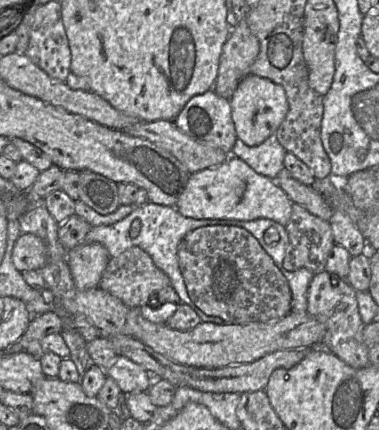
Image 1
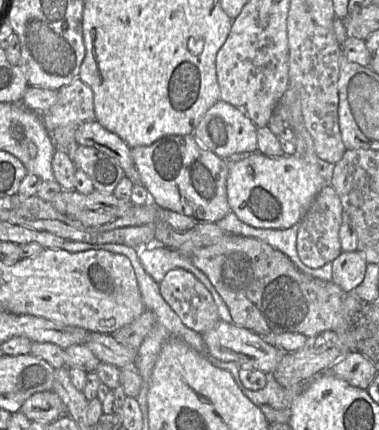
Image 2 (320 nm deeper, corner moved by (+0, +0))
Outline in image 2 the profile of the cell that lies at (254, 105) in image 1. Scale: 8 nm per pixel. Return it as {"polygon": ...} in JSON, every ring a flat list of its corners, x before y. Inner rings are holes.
{"polygon":[[304,123,304,127,302,127,302,137,307,146,307,154,303,158,297,157,296,155,285,155,285,154,281,156,267,156,263,153,260,153,259,151,255,151,253,153,244,155,242,158,240,158,237,161,233,161,229,163,229,173,228,173,227,181,226,181,227,200,228,200,228,204,230,206,231,212,236,214,236,216,239,218,240,221,255,228,271,228,271,229,290,228,294,224,299,224,299,222,304,217,305,213,309,209,310,205,312,204,314,198,316,197,318,192,321,190,321,188,325,184,330,184,330,171,325,168,326,164,324,164,321,161,321,159,318,157,316,150,315,150,313,138,310,135,308,129,306,128,305,123]]}

